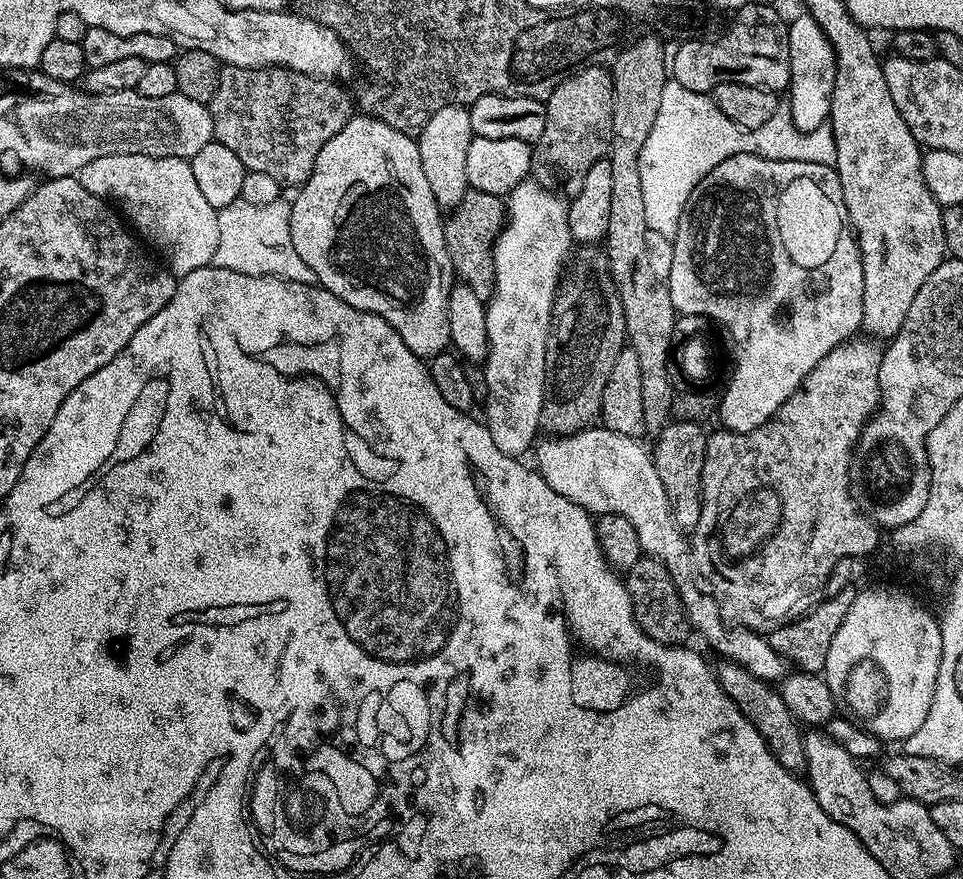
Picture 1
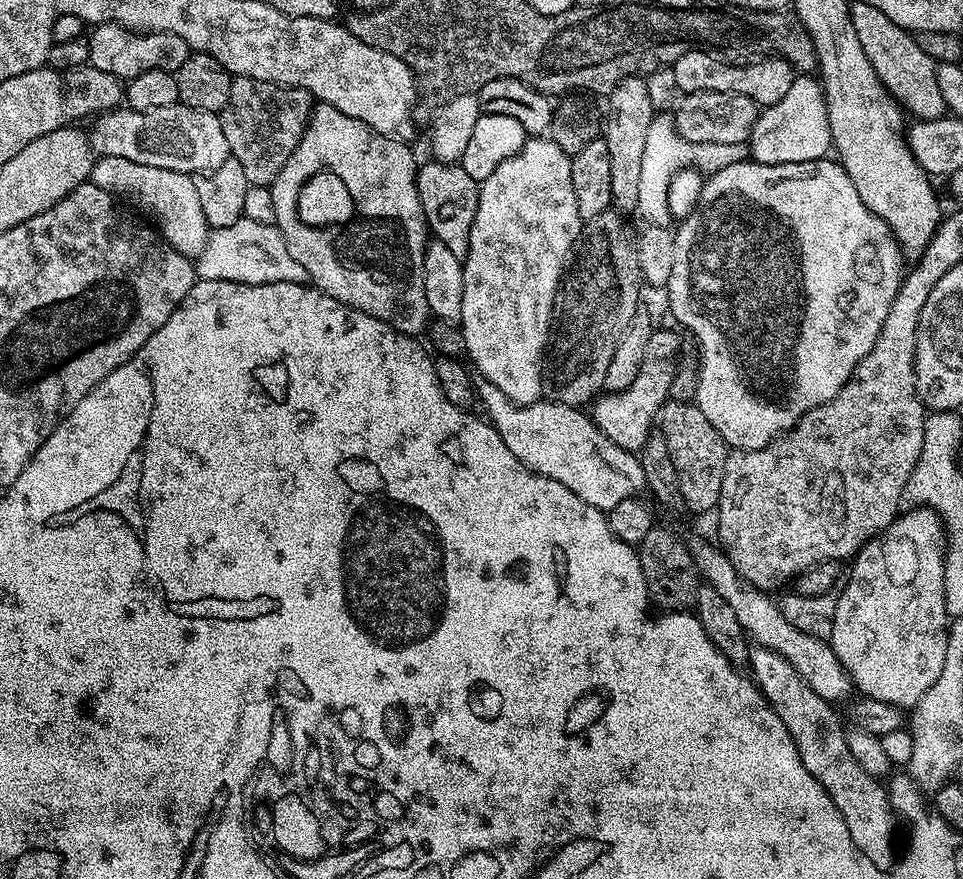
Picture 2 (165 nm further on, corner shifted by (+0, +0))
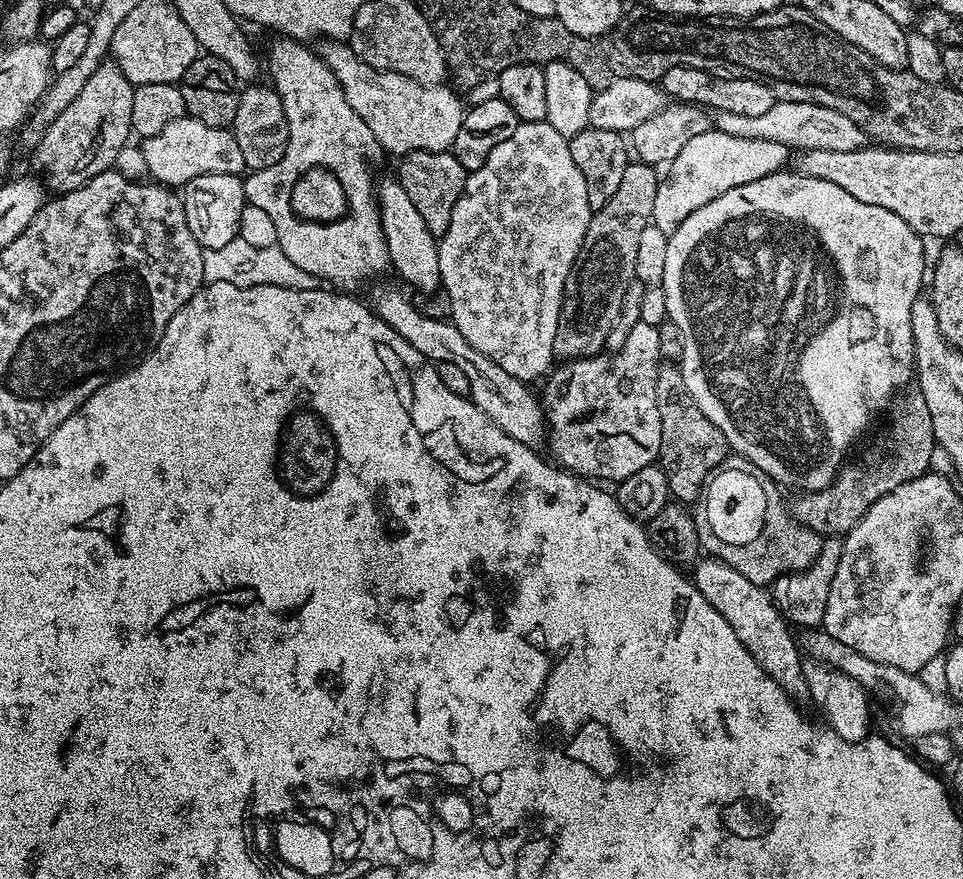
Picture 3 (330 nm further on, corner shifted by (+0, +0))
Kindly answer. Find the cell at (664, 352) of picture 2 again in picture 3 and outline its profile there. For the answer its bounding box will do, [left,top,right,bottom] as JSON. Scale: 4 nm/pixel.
[542,318,662,482]

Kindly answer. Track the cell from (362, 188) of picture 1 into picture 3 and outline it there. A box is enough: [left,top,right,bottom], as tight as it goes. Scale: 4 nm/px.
[243,38,390,294]

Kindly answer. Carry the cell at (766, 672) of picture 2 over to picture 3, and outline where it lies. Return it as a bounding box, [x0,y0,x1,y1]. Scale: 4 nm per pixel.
[694,558,809,701]

